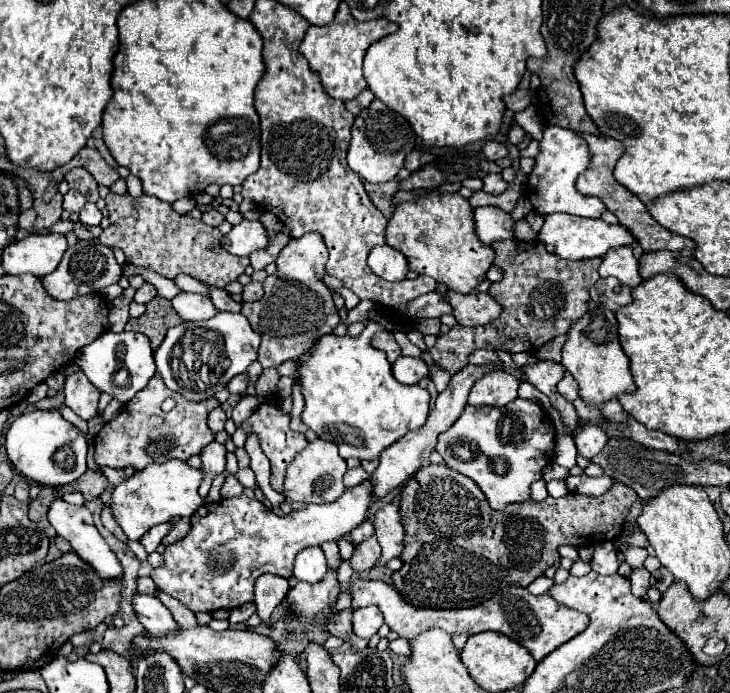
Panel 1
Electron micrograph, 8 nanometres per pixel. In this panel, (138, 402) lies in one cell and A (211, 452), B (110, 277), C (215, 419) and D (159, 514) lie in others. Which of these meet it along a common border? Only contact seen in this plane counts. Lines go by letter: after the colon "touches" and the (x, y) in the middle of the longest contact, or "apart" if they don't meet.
A: touches (205, 446)
B: apart
C: touches (207, 422)
D: touches (162, 463)

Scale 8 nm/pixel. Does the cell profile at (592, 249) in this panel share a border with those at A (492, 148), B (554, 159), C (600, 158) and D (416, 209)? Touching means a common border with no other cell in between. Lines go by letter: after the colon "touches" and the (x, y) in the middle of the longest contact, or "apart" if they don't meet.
A: apart
B: touches (572, 215)
C: touches (629, 231)
D: apart

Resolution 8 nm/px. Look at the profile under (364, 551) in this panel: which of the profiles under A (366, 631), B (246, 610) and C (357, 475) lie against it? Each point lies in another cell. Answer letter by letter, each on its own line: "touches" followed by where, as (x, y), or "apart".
A: apart
B: apart
C: apart

